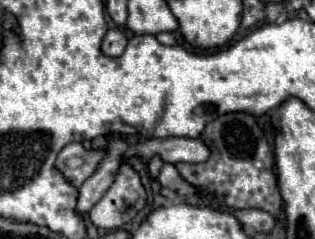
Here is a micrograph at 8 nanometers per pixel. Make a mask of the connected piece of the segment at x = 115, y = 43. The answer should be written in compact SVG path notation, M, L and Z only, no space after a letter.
M112 29L106 33L106 37L102 41L102 53L108 57L120 57L124 53L126 45L128 45L126 35L120 29Z

